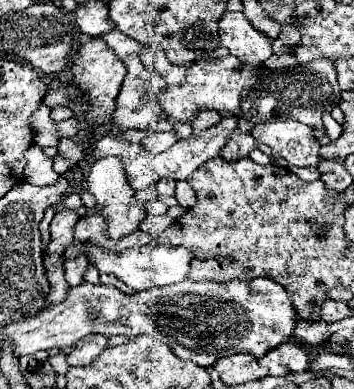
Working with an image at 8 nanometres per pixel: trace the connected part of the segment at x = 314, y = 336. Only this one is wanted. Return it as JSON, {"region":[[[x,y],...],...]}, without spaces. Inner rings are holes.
{"region":[[[299,320],[299,326],[296,327],[294,335],[301,340],[302,346],[312,347],[320,346],[328,342],[327,324],[322,320],[310,322]]]}

